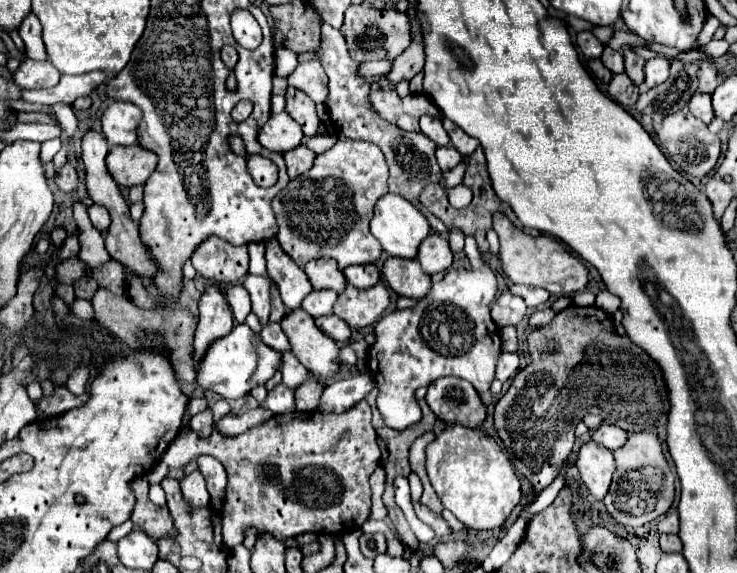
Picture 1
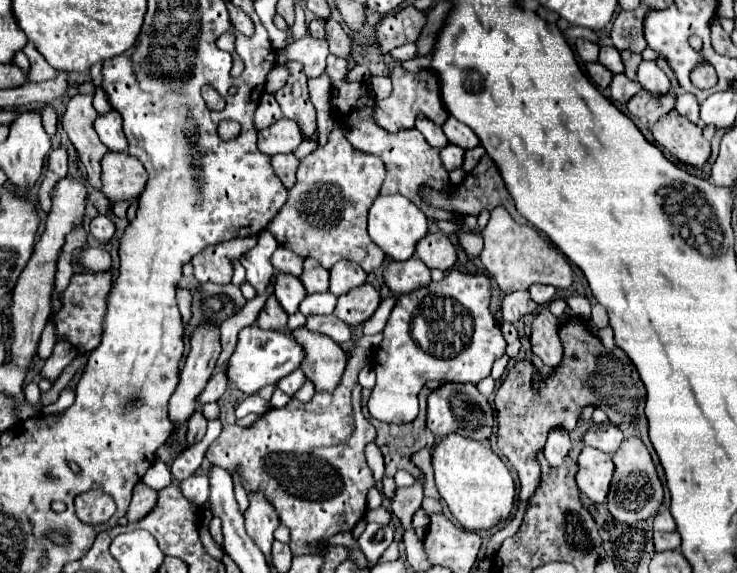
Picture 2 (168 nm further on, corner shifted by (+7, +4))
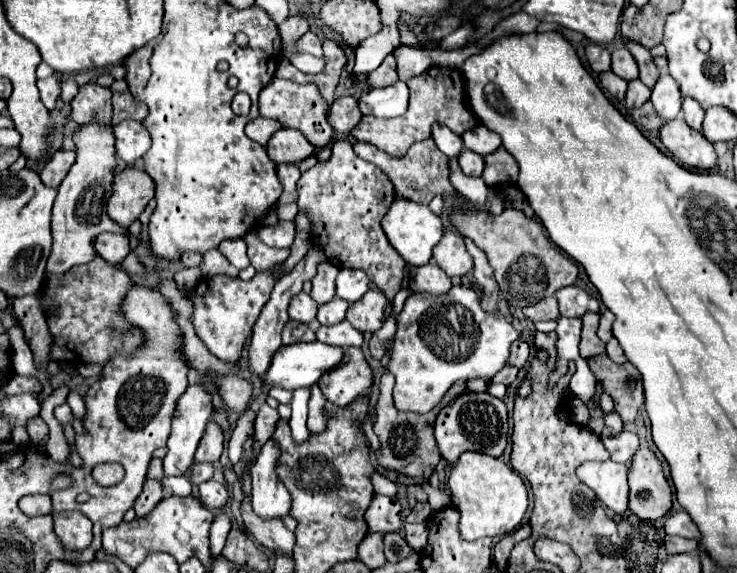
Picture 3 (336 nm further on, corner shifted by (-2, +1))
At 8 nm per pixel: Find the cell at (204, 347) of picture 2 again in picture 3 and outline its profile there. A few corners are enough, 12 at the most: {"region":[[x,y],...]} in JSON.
{"region":[[190,385],[172,415],[164,475],[184,475],[212,417],[212,395]]}

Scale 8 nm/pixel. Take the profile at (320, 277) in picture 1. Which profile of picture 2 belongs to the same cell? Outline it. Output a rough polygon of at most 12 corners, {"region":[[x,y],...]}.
{"region":[[305,258],[301,282],[307,294],[329,290],[329,270]]}

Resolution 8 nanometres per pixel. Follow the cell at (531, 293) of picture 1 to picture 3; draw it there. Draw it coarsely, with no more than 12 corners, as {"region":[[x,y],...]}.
{"region":[[576,285],[556,293],[562,317],[598,311],[598,301]]}

